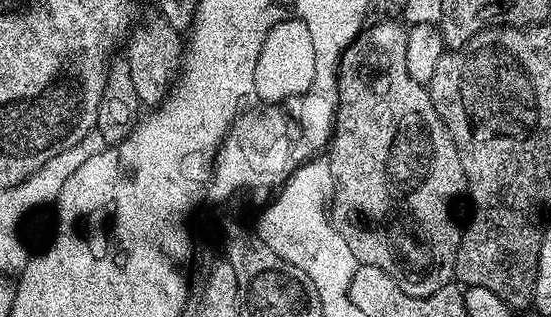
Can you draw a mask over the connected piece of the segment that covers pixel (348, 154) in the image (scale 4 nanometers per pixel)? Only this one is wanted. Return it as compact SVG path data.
M379 20L374 24L376 26L368 25L359 31L359 37L347 47L347 51L337 62L337 105L333 133L329 139L329 147L331 146L329 161L335 173L333 218L339 227L341 236L345 236L345 244L349 244L349 248L353 251L356 263L381 268L381 272L389 272L389 276L395 278L395 283L406 294L414 298L424 298L441 288L452 285L455 278L455 260L462 240L462 231L460 224L458 226L451 216L449 204L459 193L462 195L466 191L467 177L453 136L447 131L447 125L441 120L433 104L430 89L424 83L413 80L413 76L409 76L409 68L405 64L407 30L404 23L399 20Z

